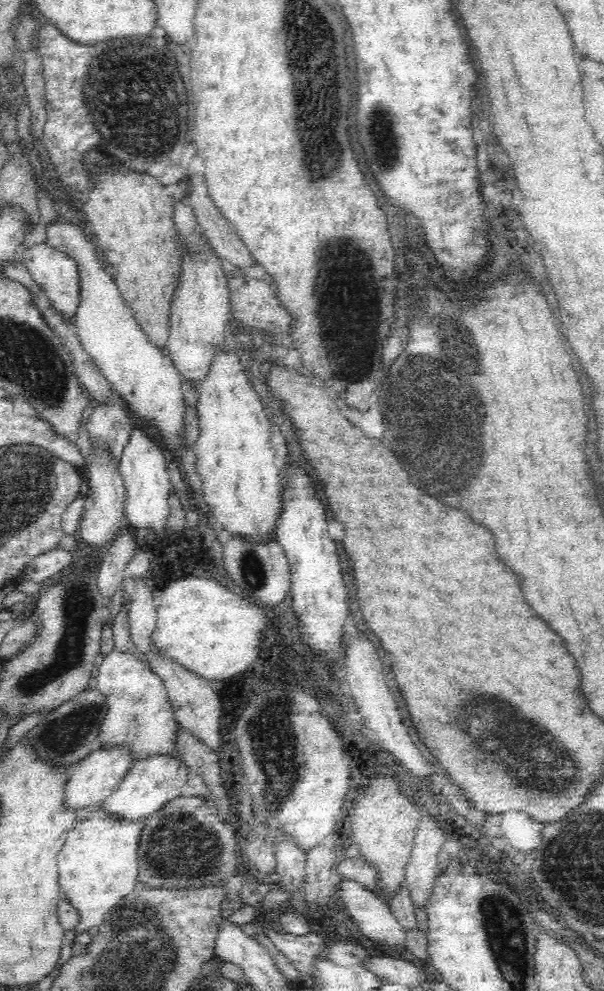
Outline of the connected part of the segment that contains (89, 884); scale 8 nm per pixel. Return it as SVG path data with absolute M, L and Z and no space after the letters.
M98 803L93 806L86 820L78 822L74 830L68 834L62 852L58 854L58 882L66 900L78 909L80 922L73 930L64 930L58 970L72 958L71 943L74 935L87 932L93 926L100 926L106 913L110 912L123 896L134 890L139 874L136 852L144 826L144 820L128 821L124 817L118 817L116 813L102 809L102 803Z

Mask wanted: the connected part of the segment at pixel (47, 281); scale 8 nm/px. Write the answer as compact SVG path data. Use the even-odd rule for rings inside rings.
M46 243L28 246L22 252L19 260L25 266L29 276L38 284L39 288L42 288L46 296L52 301L54 308L62 312L62 315L68 319L75 316L79 305L81 289L81 279L76 261L70 255Z

